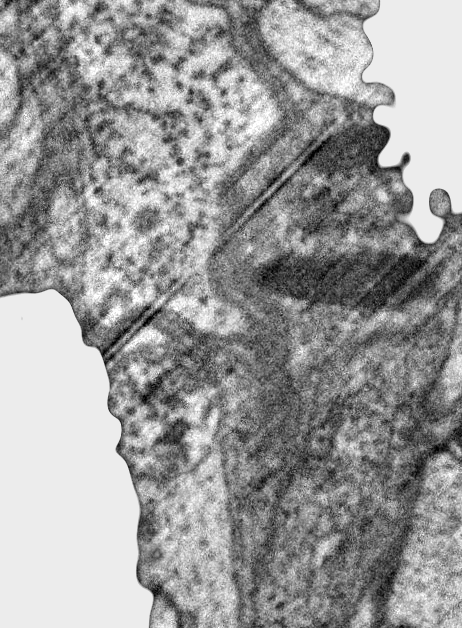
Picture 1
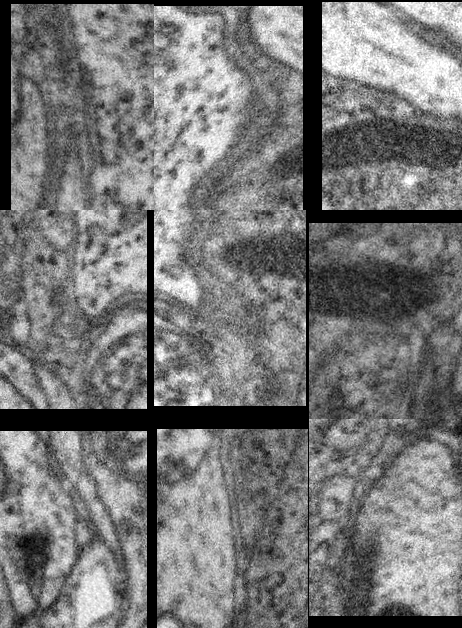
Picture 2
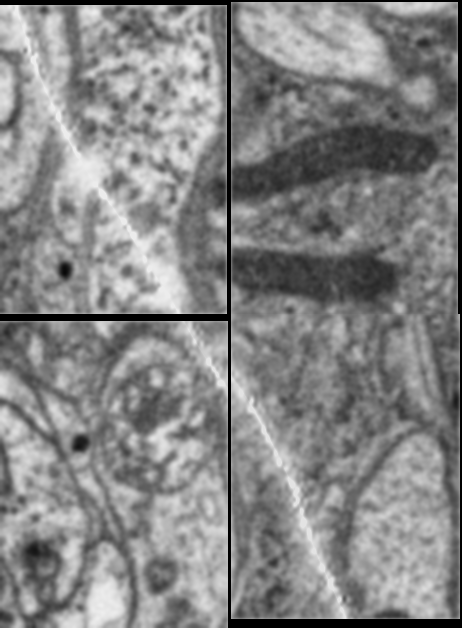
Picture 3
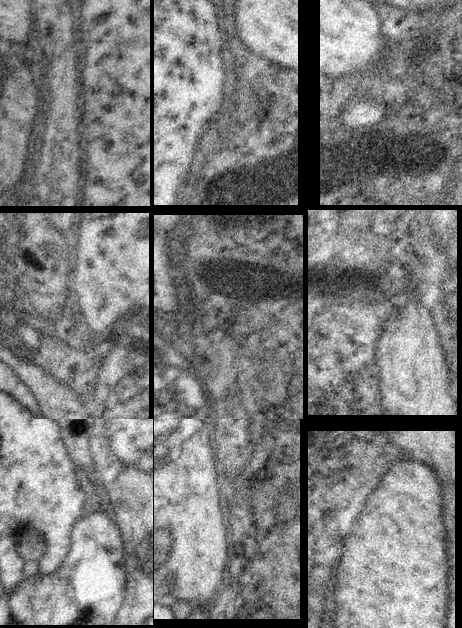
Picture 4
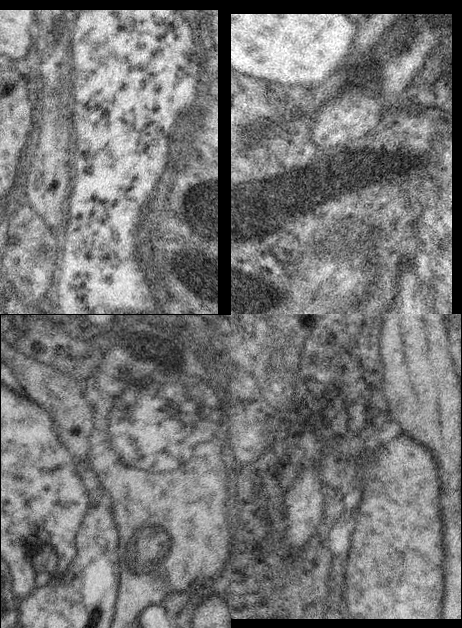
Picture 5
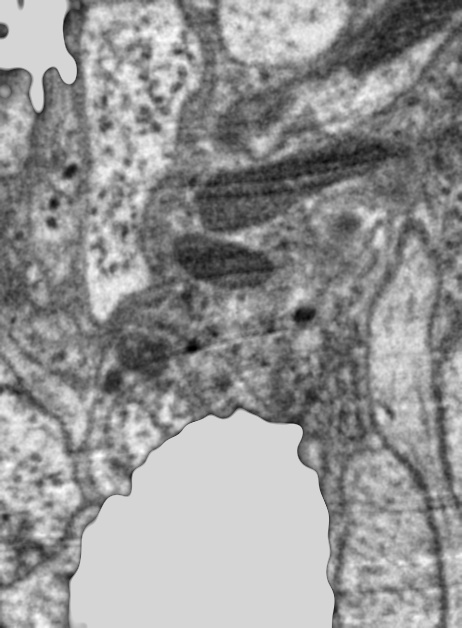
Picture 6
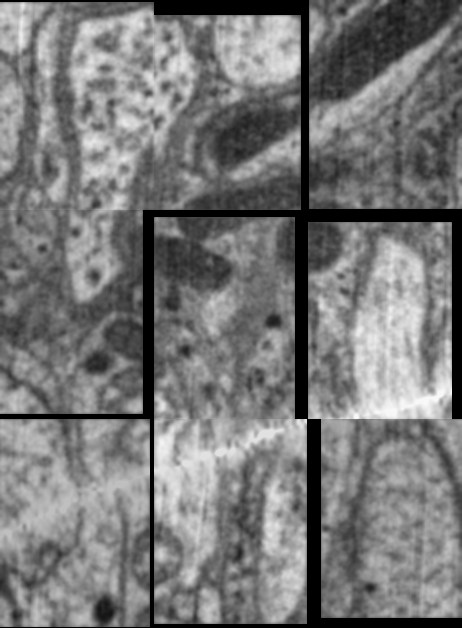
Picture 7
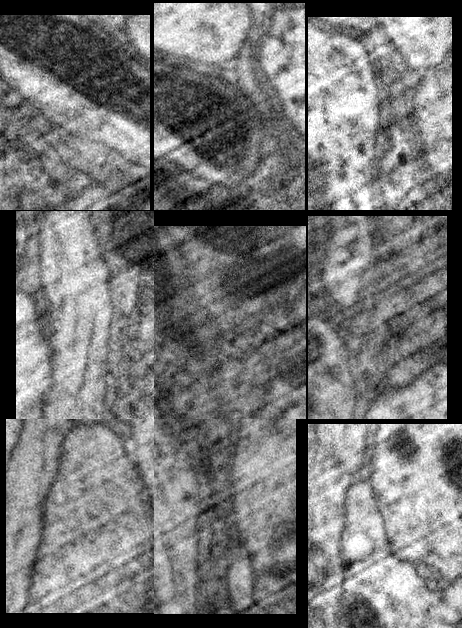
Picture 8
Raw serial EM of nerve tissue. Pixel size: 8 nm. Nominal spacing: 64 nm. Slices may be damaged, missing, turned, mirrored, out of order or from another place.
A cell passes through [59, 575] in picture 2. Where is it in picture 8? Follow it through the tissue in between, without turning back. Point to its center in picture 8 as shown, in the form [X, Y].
[438, 481]

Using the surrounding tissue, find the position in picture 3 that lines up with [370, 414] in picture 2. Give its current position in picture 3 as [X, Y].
[367, 384]

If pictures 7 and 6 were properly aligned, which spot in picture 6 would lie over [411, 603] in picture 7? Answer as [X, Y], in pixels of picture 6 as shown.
[378, 615]

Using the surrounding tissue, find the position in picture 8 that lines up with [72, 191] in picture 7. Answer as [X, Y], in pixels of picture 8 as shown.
[374, 201]

